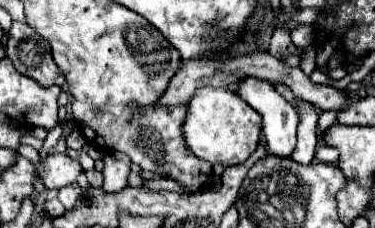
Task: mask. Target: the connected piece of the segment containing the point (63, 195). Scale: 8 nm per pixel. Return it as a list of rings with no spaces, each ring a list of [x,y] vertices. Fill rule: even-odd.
[[[75,183],[75,185],[69,185],[67,189],[59,189],[57,199],[63,203],[65,211],[73,211],[77,207],[77,201],[81,195],[83,195],[83,189]]]

